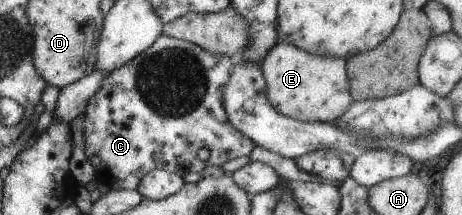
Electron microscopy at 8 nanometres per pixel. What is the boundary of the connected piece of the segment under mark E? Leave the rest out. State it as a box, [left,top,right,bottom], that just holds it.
[260,43,354,122]

